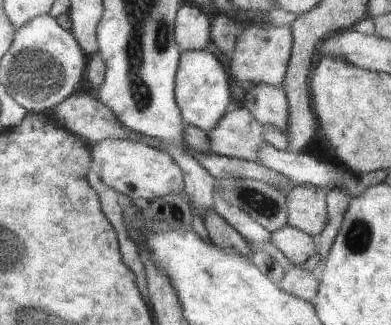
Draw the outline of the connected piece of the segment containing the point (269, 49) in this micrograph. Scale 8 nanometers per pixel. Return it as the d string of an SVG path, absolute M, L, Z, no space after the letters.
M245 22L243 31L239 34L232 49L232 60L230 60L232 76L236 80L240 80L241 84L262 81L265 82L265 85L281 88L287 74L292 45L291 26Z

